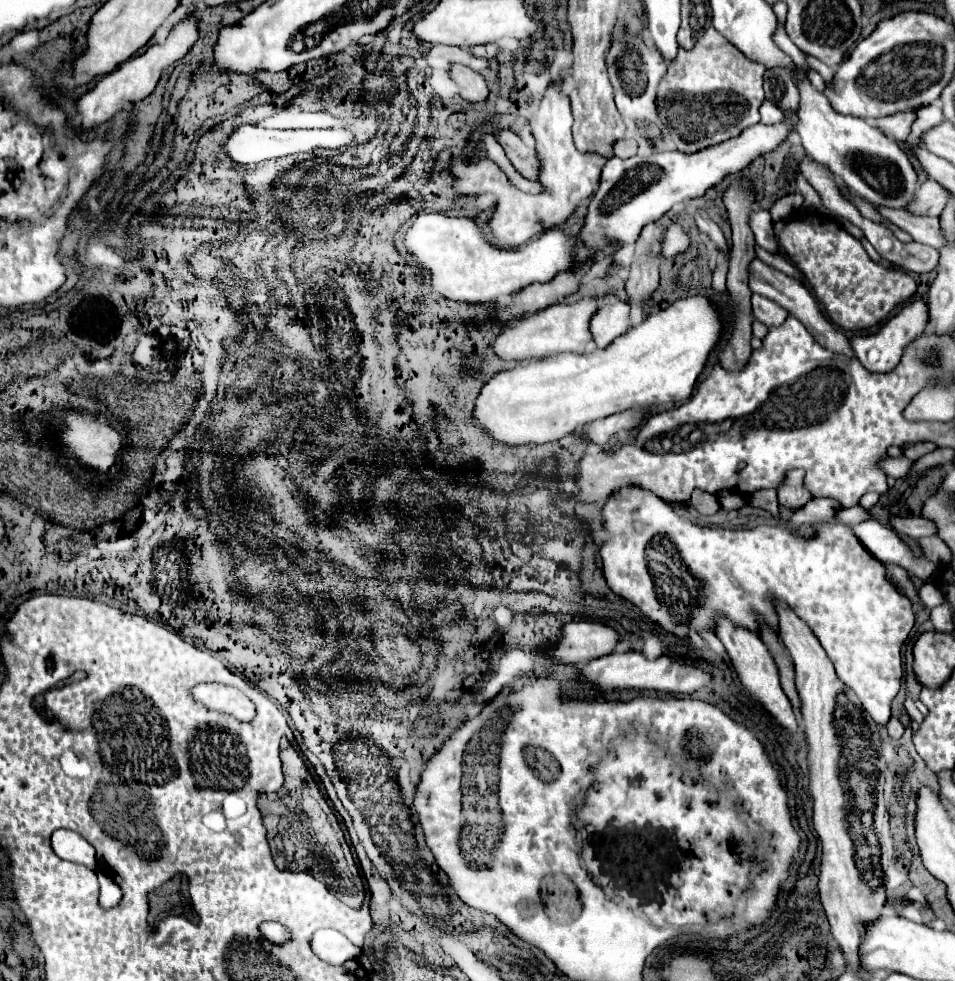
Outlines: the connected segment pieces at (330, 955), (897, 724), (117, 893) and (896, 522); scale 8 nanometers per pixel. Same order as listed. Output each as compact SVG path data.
M318 930L310 938L310 948L320 960L328 964L344 964L350 958L360 960L362 956L362 950L336 930Z
M892 716L892 718L888 720L888 724L886 724L886 730L888 730L890 738L898 740L898 738L904 734L904 724L902 724L902 722L900 722L896 716Z
M98 872L98 882L100 882L100 906L106 910L116 906L122 898L120 886L114 880L110 880L108 876L104 876L102 872Z
M888 516L888 522L900 536L910 536L910 538L922 538L922 536L934 536L934 524L924 520L924 518L914 518L914 516Z

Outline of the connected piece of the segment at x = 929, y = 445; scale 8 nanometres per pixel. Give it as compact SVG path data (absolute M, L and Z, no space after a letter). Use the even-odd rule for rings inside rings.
M924 442L924 443L917 443L909 447L905 452L904 455L915 461L920 457L933 452L937 446L932 442Z

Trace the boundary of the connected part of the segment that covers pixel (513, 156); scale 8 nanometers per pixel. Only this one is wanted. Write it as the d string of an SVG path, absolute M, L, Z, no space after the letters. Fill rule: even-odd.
M504 128L498 130L496 140L502 144L508 160L512 162L512 166L528 180L536 180L538 176L538 160L536 160L536 152L532 148L528 148L512 130Z

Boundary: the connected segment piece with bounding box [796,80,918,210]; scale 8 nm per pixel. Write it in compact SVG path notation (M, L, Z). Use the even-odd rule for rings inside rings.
M808 80L800 82L796 132L802 138L806 156L814 162L826 164L836 174L836 178L840 178L852 192L856 192L864 200L876 206L900 210L906 210L914 202L918 176L908 154L898 146L898 142L886 138L864 118L834 112L822 92L814 90Z

